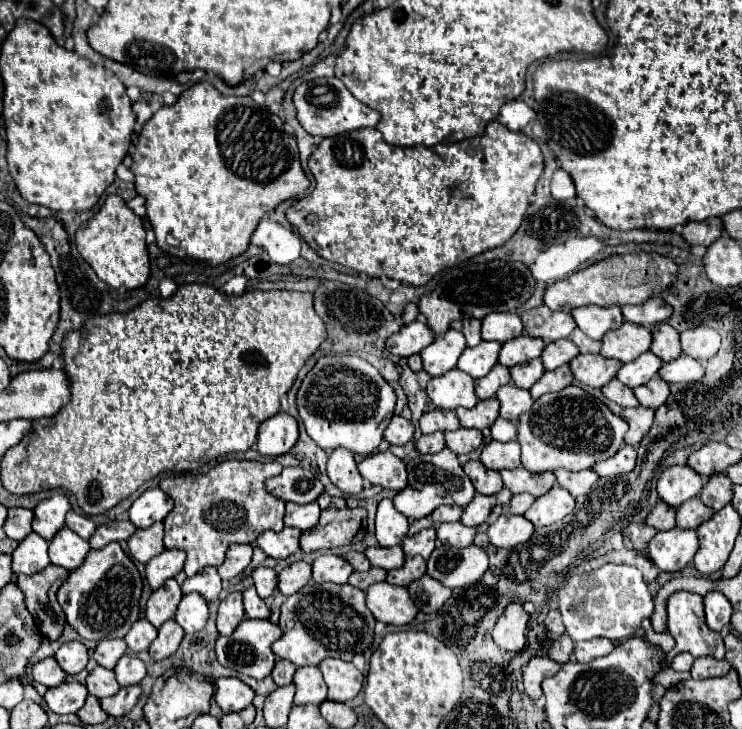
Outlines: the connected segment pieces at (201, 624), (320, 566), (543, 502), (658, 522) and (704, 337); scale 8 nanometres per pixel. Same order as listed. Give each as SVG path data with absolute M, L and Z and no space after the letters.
M190 593L180 601L174 619L186 633L202 631L208 621L208 603L200 597L200 593Z
M322 555L312 563L312 579L316 583L348 583L348 577L354 573L352 565L340 555Z
M554 485L544 497L538 497L532 505L532 509L528 509L528 513L524 513L524 517L528 521L532 521L536 527L542 525L552 525L560 519L564 519L566 515L570 515L576 507L574 497L562 489L560 485Z
M662 501L650 511L648 519L646 519L646 525L658 529L658 531L670 531L672 527L676 527L674 523L674 513L676 509L672 509L670 505L664 505Z
M696 327L680 333L682 349L688 357L708 361L720 349L720 335L708 327Z

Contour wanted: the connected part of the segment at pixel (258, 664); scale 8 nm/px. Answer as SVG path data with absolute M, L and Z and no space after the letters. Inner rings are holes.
M246 619L240 623L240 627L230 635L230 637L218 637L216 641L216 655L218 661L224 667L232 667L238 673L244 673L248 677L254 679L264 679L272 673L274 663L276 663L276 655L272 651L272 643L276 641L276 637L282 637L282 629L270 621L252 621Z

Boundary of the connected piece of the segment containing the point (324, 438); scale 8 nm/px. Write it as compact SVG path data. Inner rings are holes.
M326 355L320 357L318 363L312 367L312 371L304 377L300 391L298 391L298 413L300 419L308 431L308 435L314 439L318 447L324 451L334 451L338 447L350 449L356 455L372 455L378 451L378 445L384 437L384 429L388 427L390 419L394 417L394 405L396 405L396 393L394 389L382 379L376 367L372 367L368 361L364 361L358 355Z

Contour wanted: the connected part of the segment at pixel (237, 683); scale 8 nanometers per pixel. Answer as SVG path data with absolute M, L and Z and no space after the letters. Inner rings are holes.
M222 677L216 681L218 691L214 695L216 703L228 713L228 711L242 711L244 707L248 707L254 699L254 691L250 685L246 685L240 679L234 677Z

